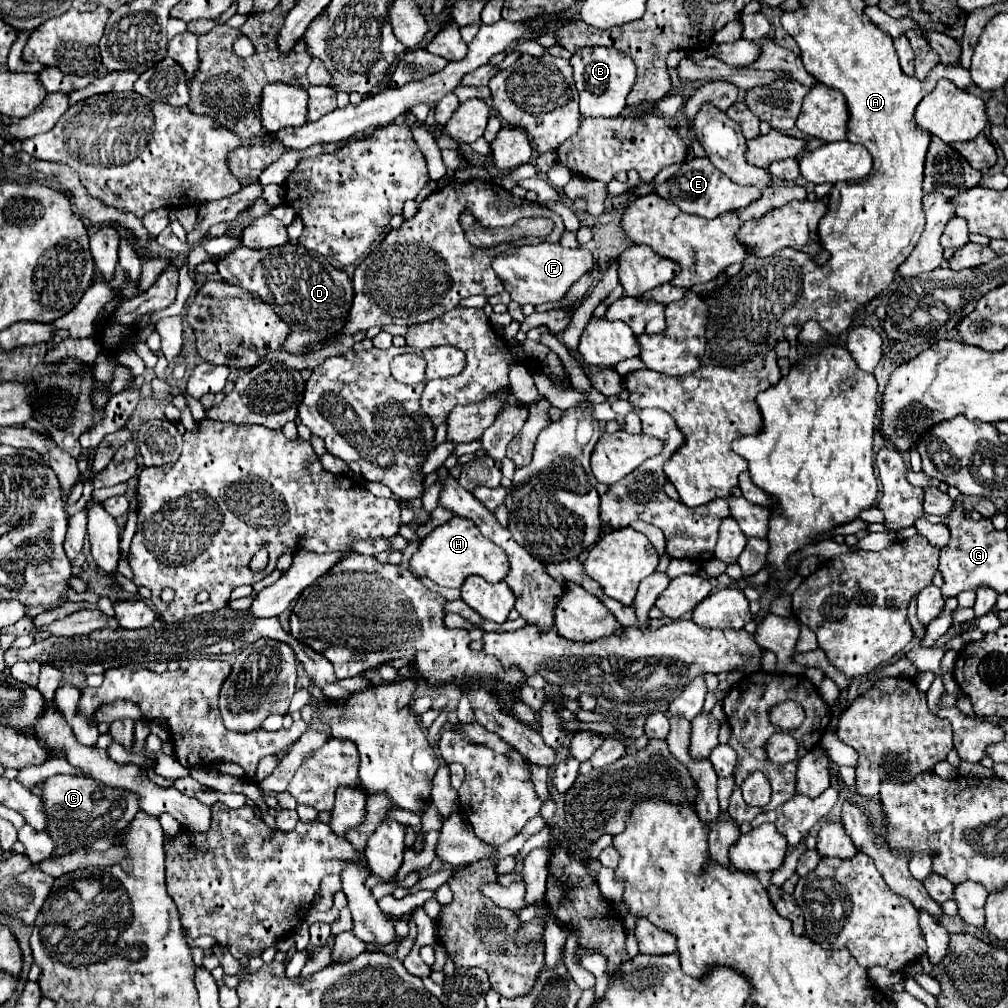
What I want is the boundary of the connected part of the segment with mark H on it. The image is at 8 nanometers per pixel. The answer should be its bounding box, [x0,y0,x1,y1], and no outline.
[410,516,508,588]

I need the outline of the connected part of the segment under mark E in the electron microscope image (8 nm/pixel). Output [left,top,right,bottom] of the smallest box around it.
[656,158,760,218]

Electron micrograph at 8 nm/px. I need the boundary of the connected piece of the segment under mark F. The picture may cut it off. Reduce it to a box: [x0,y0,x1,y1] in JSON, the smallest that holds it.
[492,242,594,306]

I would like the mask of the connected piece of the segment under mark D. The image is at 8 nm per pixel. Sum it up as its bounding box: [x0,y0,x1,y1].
[216,244,354,354]

